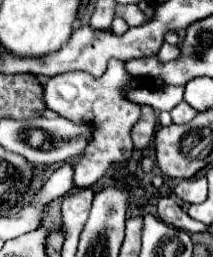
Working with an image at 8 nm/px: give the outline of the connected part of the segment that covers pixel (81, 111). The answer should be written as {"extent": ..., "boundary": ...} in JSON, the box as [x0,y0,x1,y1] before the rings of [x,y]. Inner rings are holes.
{"extent":[44,59,140,189],"boundary":[[[112,59],[102,77],[90,79],[86,71],[70,71],[64,75],[54,75],[44,85],[44,101],[46,109],[52,109],[56,115],[70,119],[76,125],[90,125],[92,137],[86,149],[80,153],[80,159],[74,163],[74,187],[84,189],[96,185],[102,177],[112,175],[112,171],[128,165],[132,157],[132,139],[130,129],[140,117],[140,107],[122,97],[122,103],[114,97],[114,91],[120,91],[126,83],[130,83],[132,75],[124,69],[124,61]]]}

